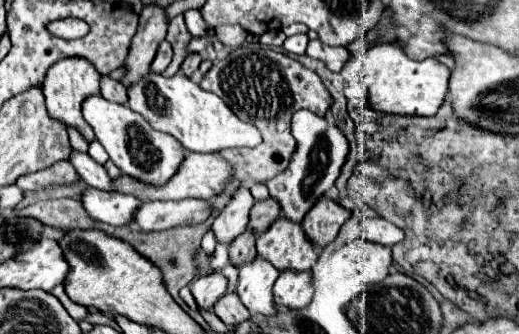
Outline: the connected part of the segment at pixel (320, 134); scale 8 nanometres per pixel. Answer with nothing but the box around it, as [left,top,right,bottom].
[267,109,347,221]

